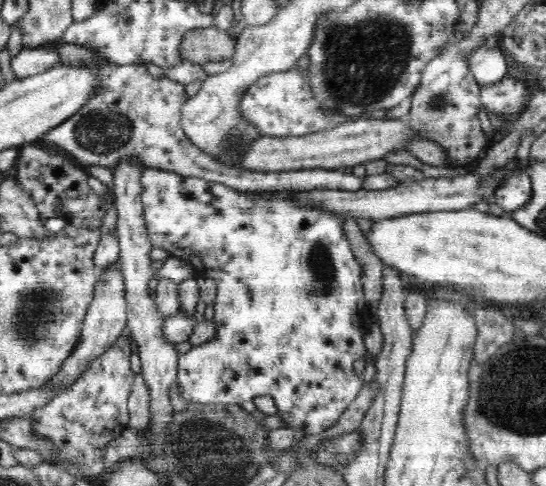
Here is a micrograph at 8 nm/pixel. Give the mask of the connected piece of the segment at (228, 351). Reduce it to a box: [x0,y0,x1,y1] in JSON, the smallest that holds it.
[141,168,367,435]

